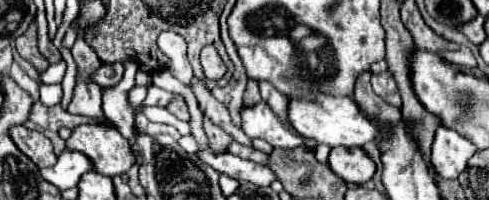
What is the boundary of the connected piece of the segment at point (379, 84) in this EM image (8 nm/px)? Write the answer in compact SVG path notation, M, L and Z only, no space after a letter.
M386 71L386 73L378 73L378 75L372 75L372 89L378 97L382 97L386 103L394 105L394 107L400 107L400 93L398 93L398 87L396 87L396 81L392 79L392 75Z

